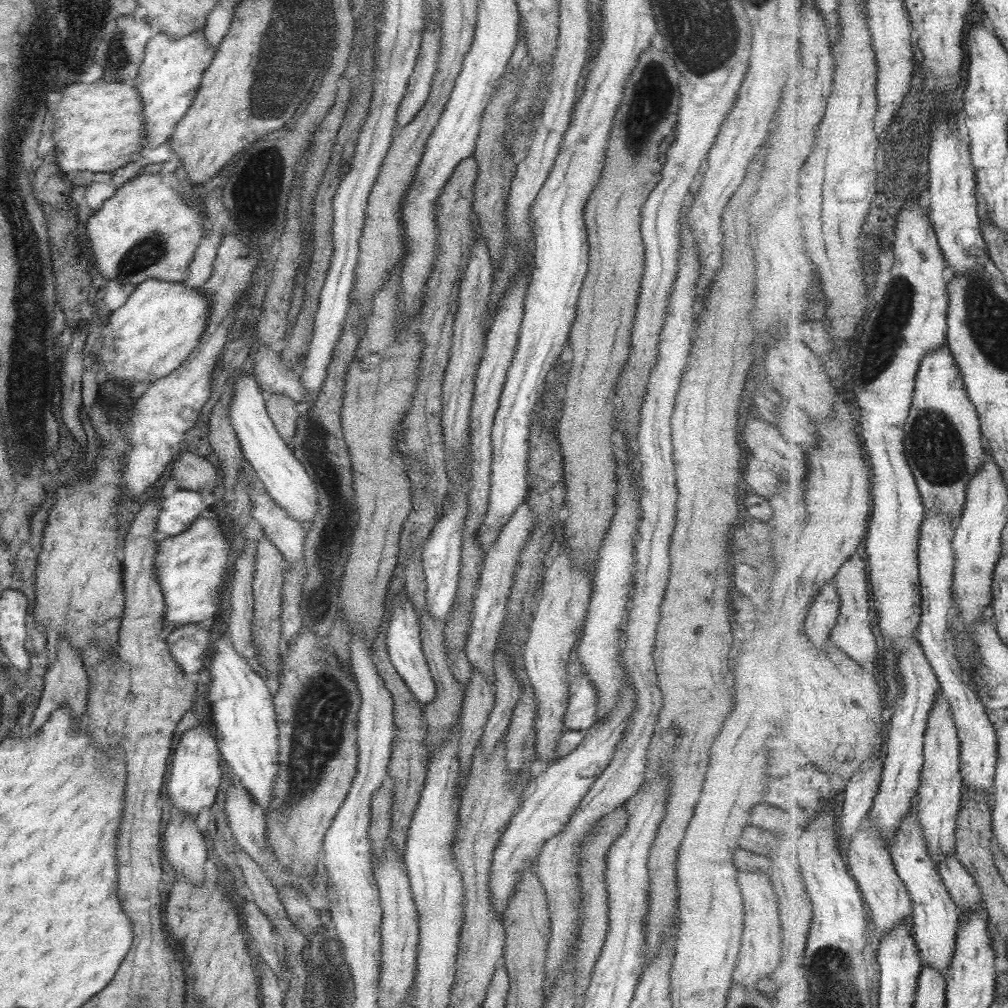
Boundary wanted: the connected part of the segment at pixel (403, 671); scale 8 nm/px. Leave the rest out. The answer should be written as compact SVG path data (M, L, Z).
M404 591L397 593L391 601L388 621L384 630L384 645L387 658L395 673L401 678L413 698L417 700L417 704L427 706L436 694L436 687L422 655L418 618Z

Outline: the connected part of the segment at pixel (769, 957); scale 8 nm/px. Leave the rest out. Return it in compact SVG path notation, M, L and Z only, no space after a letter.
M737 872L736 885L742 898L742 933L740 948L731 978L735 984L751 987L758 978L767 977L779 964L781 927L772 884L765 873Z

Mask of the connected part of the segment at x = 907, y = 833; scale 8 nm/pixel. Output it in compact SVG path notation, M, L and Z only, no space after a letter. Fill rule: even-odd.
M913 806L913 810L904 816L904 821L900 822L896 839L888 849L892 853L897 874L900 874L901 880L908 887L910 897L913 899L913 934L920 948L923 964L925 966L929 963L933 968L945 973L949 965L952 965L952 958L957 950L956 940L962 916L960 908L940 875L937 863L932 859L928 845L925 831L917 816L917 807Z

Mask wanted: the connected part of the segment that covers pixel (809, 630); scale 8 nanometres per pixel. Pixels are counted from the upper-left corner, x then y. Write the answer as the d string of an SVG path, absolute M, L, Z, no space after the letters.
M831 583L824 584L808 612L805 632L817 648L824 649L840 617L840 594Z

